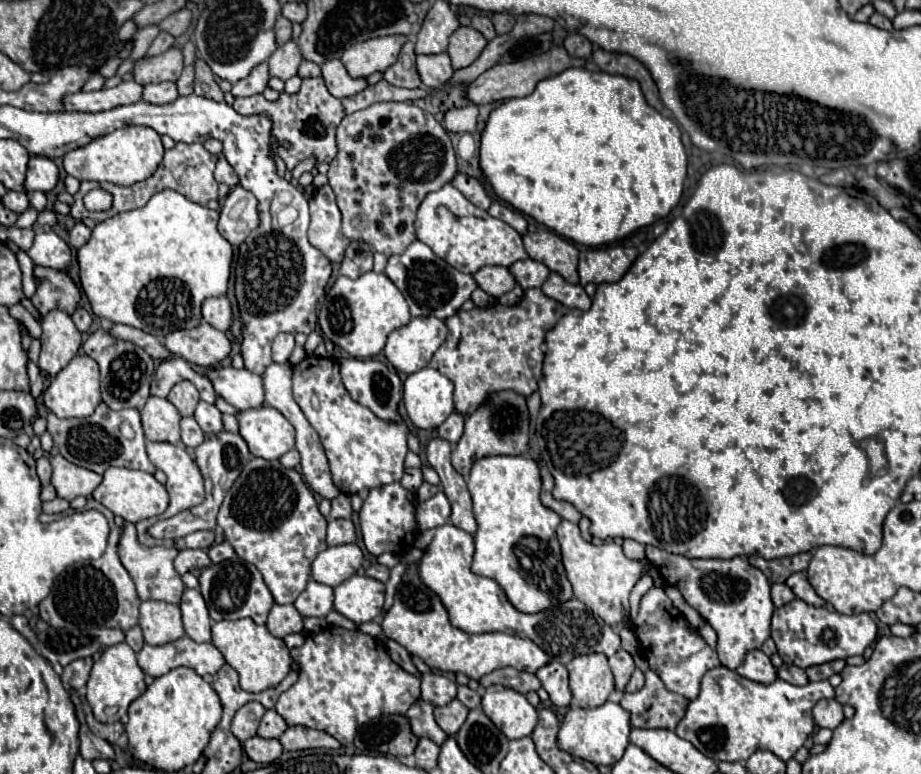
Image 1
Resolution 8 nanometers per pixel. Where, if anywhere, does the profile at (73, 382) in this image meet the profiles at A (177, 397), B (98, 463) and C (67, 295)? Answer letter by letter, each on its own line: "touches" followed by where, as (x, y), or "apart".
A: apart
B: touches (72, 417)
C: apart

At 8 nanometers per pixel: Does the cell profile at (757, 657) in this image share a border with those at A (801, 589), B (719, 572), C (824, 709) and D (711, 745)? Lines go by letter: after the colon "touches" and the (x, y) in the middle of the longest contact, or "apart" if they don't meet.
A: apart
B: touches (744, 655)
C: apart
D: touches (752, 679)

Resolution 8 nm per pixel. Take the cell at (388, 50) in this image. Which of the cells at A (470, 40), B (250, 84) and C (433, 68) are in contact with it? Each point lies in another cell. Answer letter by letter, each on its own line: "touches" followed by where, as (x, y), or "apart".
A: apart
B: apart
C: apart

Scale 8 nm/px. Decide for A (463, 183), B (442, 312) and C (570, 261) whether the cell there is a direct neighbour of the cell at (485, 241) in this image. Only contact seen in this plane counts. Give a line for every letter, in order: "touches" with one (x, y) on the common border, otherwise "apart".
A: touches (467, 198)
B: touches (443, 259)
C: touches (524, 247)

